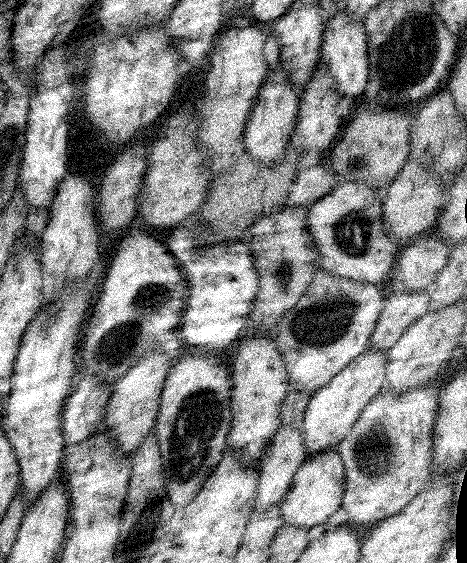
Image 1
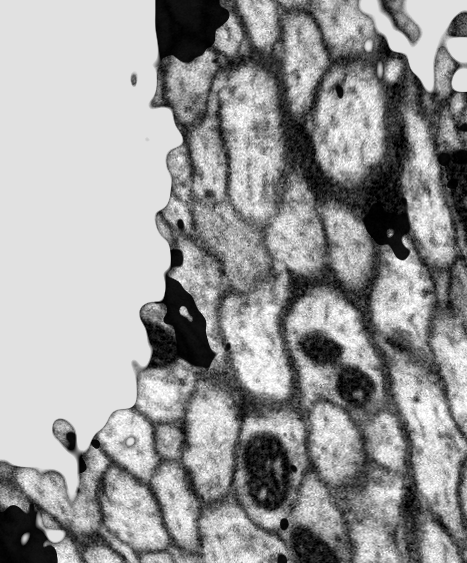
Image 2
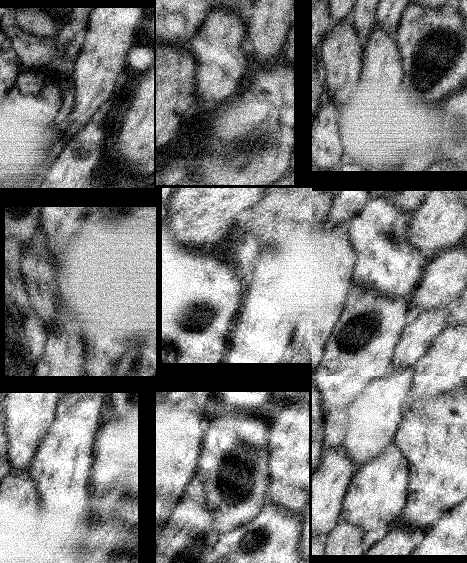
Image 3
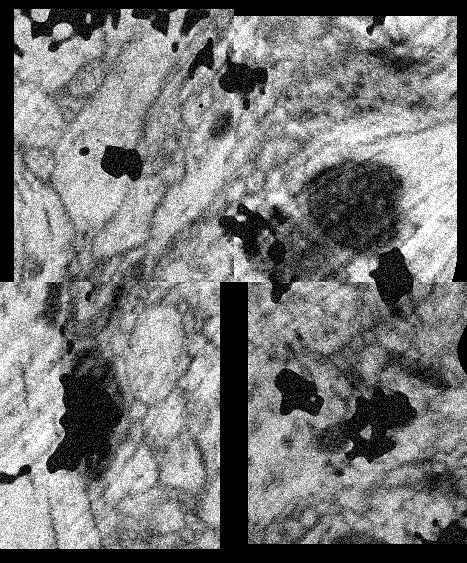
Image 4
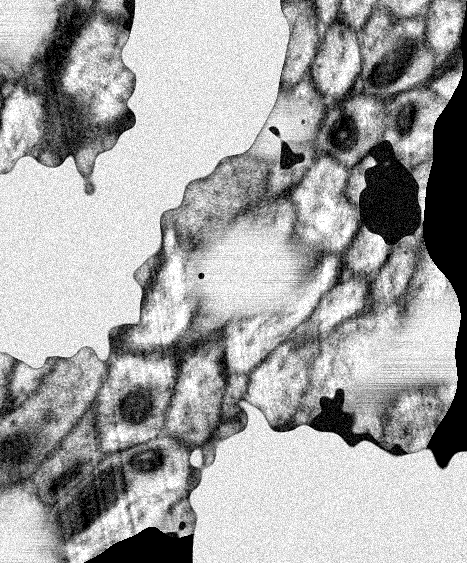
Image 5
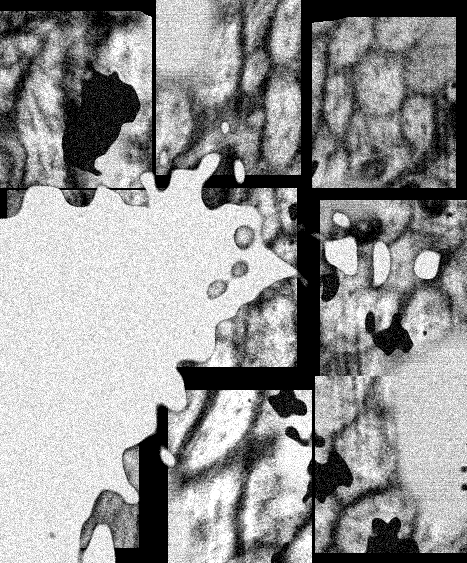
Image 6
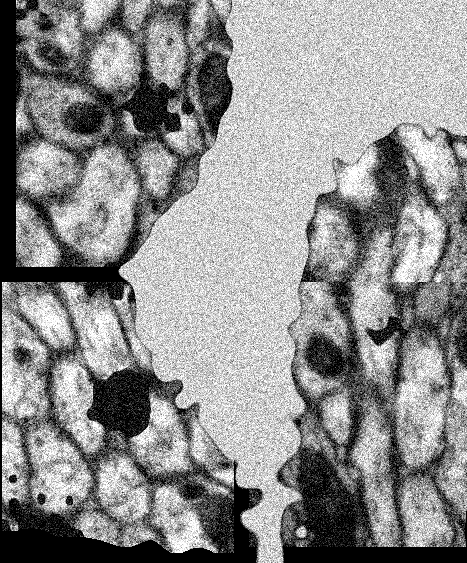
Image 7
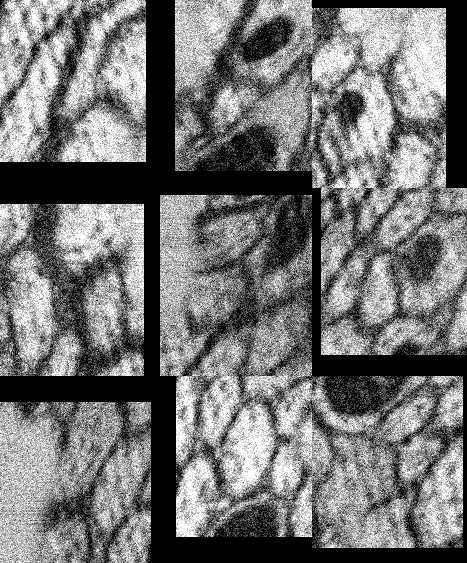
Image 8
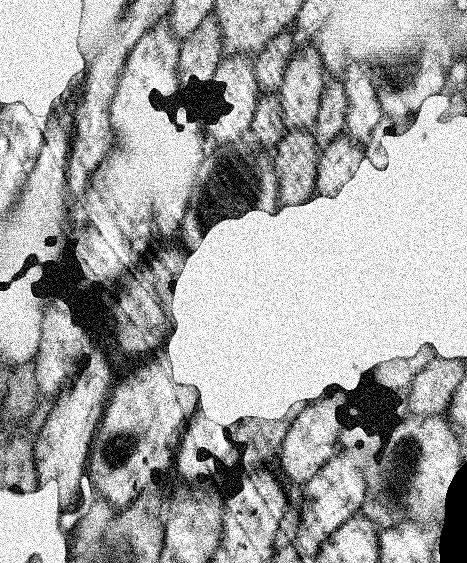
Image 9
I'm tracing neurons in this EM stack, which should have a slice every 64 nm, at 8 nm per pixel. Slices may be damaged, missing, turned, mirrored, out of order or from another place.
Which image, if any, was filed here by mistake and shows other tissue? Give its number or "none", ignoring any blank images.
4

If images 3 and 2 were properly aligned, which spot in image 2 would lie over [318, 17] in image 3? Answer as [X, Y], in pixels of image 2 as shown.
[225, 37]

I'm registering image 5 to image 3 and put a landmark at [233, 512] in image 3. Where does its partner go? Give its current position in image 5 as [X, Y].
[132, 431]

